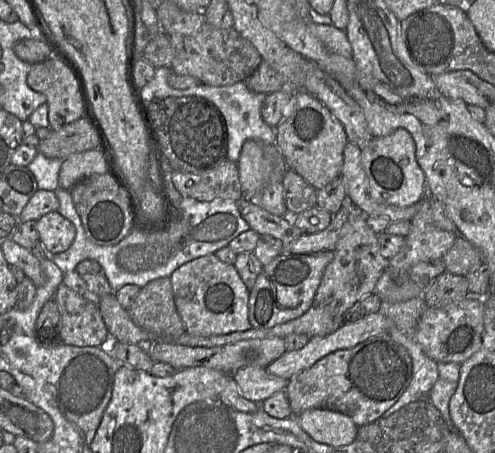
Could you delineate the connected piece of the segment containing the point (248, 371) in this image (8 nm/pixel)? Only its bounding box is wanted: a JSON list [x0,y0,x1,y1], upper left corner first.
[232,367,289,403]

